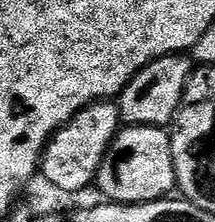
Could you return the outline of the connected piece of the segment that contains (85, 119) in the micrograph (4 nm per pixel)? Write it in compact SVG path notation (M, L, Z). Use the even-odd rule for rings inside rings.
M102 101L83 108L70 123L64 123L45 146L39 168L40 178L45 178L51 186L58 187L61 191L92 188L97 178L97 171L101 168L101 162L122 127L121 109L116 102Z

